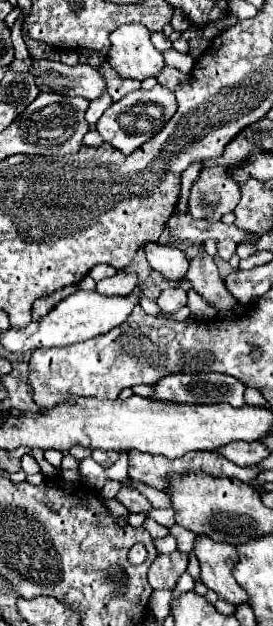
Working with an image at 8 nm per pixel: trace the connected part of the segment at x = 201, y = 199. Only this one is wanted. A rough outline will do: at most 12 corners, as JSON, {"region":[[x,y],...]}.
{"region":[[202,168],[188,212],[218,222],[240,202],[226,168]]}

